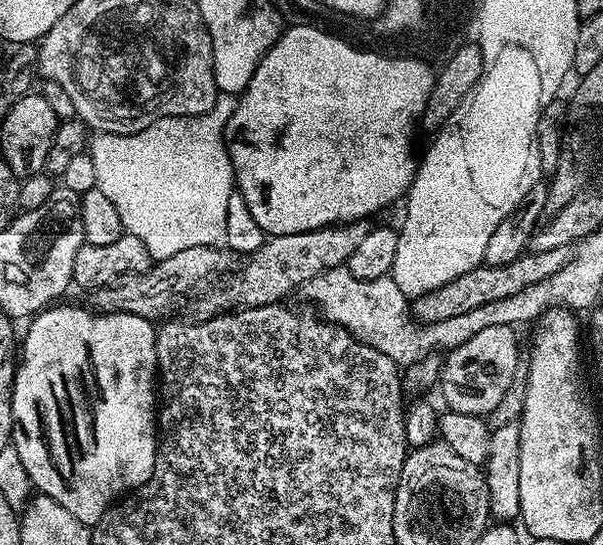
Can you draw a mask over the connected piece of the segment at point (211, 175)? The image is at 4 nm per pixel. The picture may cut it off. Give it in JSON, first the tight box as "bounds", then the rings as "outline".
{"bounds":[88,93,238,259],"outline":[[[219,93],[216,104],[207,114],[200,114],[196,118],[164,118],[161,122],[153,122],[148,128],[144,128],[135,134],[98,134],[91,137],[88,142],[88,153],[92,156],[92,164],[96,164],[97,189],[116,204],[116,212],[120,212],[120,220],[125,233],[136,236],[136,240],[144,242],[144,248],[148,248],[151,259],[176,256],[176,252],[184,252],[184,248],[196,248],[197,246],[218,246],[224,236],[224,215],[228,213],[228,196],[235,193],[234,169],[230,163],[230,147],[226,141],[226,125],[236,108],[238,98],[232,94]]]}

